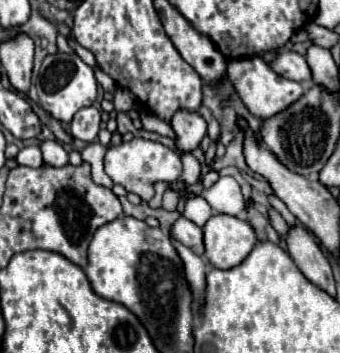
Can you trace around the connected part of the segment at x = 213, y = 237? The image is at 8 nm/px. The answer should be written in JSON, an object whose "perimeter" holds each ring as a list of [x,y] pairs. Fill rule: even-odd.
{"perimeter":[[[213,215],[203,227],[205,257],[217,269],[237,267],[255,245],[255,231],[247,221]]]}

